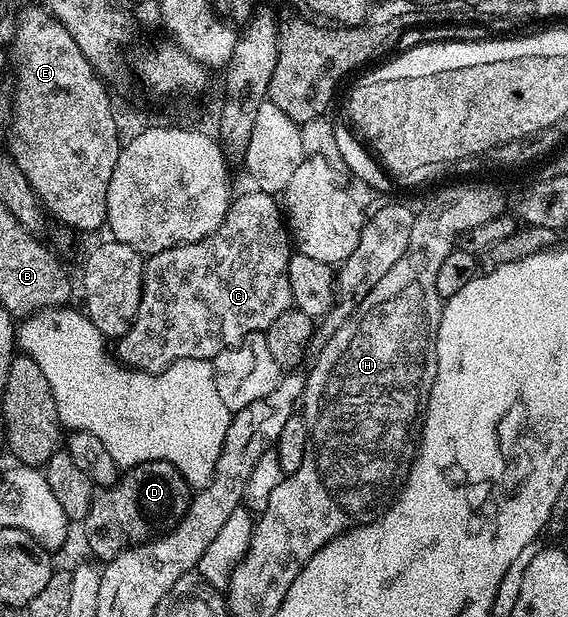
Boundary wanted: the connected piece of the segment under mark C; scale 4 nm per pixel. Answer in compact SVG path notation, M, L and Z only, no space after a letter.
M251 189L248 192L232 202L227 208L227 218L212 235L146 260L139 308L131 328L118 340L124 364L133 369L162 369L186 359L214 360L225 349L238 347L244 339L266 332L267 327L292 306L287 266L293 254L293 243L280 200L263 191Z

